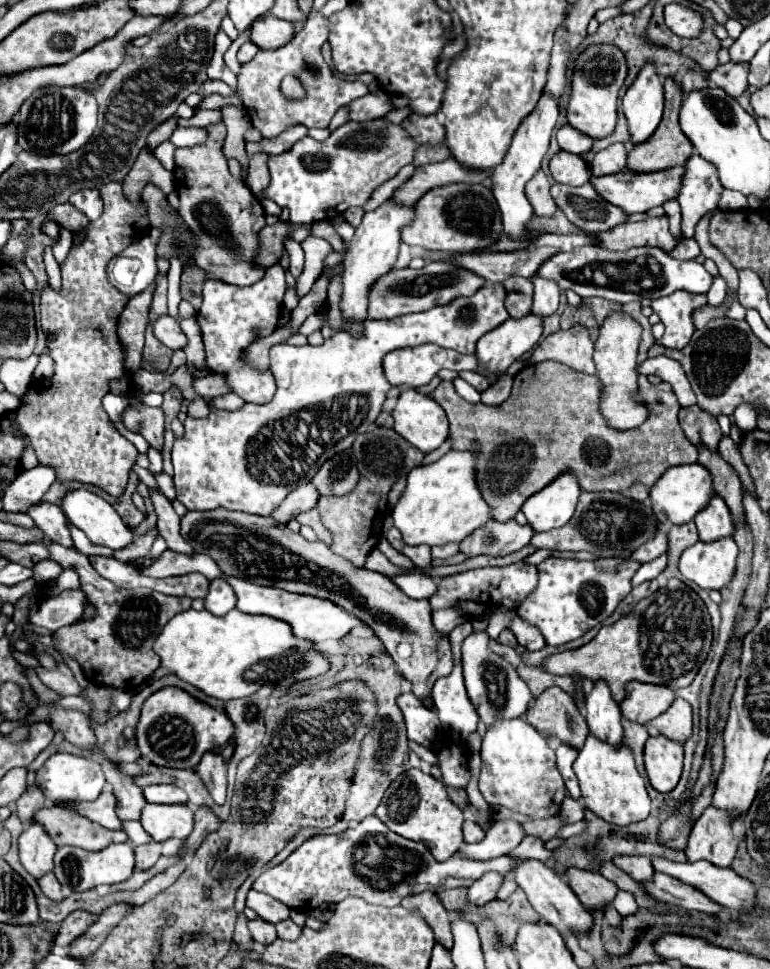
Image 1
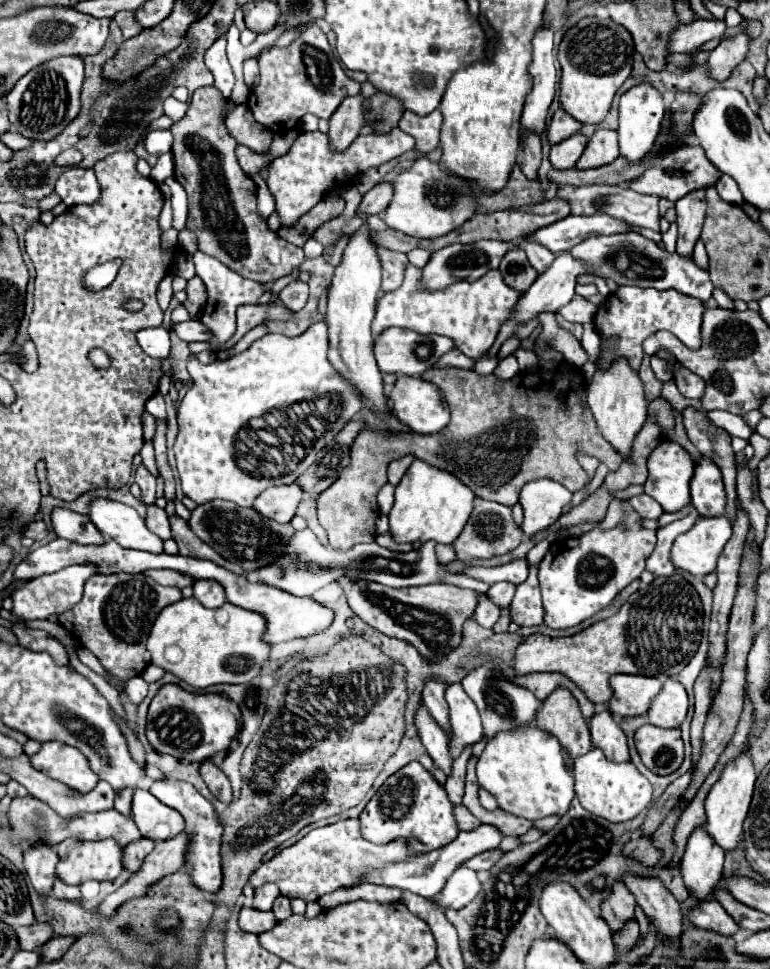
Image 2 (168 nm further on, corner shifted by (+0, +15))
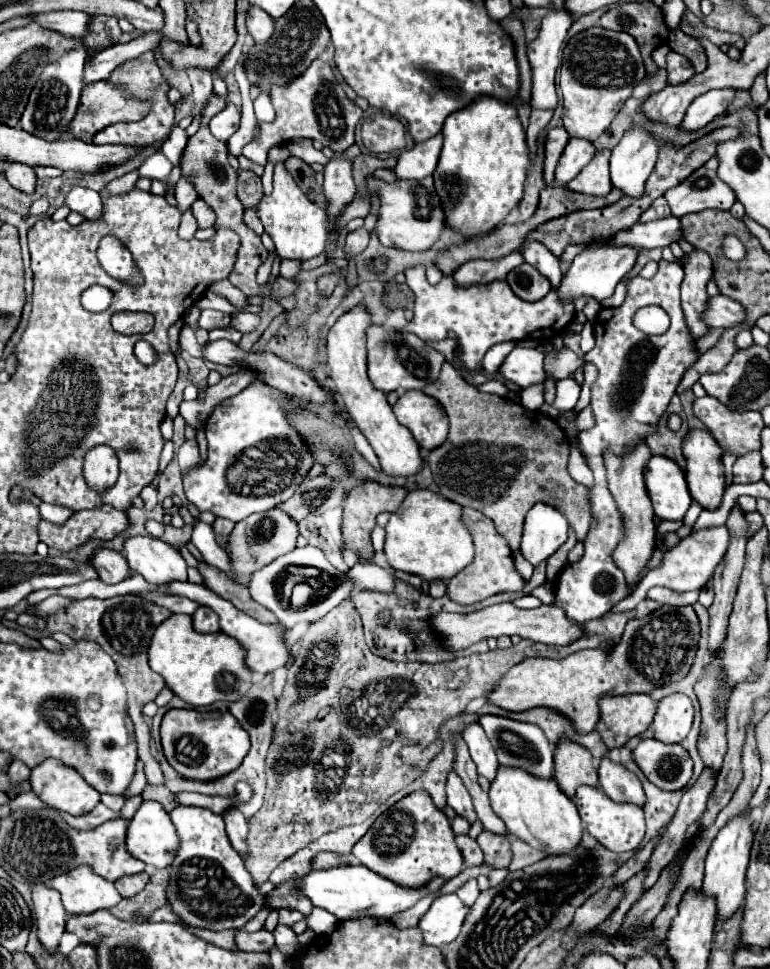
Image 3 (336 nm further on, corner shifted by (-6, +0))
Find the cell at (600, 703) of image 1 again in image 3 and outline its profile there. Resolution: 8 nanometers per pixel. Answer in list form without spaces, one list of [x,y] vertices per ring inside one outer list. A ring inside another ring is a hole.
[[[604,755],[600,759],[598,775],[600,775],[598,783],[600,783],[602,791],[608,793],[610,799],[644,805],[646,797],[644,797],[640,779],[632,771],[628,771],[622,763],[610,759],[610,755]]]

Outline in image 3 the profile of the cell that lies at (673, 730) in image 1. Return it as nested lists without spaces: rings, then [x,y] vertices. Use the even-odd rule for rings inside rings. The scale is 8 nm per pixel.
[[[674,693],[664,697],[658,703],[658,711],[654,715],[654,737],[660,739],[662,743],[680,743],[690,727],[692,727],[692,717],[694,717],[694,709],[692,709],[692,701],[682,695],[682,693]]]

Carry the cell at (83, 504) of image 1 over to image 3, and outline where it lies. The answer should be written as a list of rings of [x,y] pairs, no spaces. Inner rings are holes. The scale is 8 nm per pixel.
[[[128,537],[124,541],[122,555],[132,571],[144,575],[150,583],[186,581],[186,561],[176,547],[154,537]]]

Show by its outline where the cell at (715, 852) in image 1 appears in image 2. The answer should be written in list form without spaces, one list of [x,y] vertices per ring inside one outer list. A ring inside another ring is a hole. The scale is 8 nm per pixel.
[[[696,828],[688,840],[686,854],[680,862],[682,880],[690,894],[706,900],[722,878],[724,850],[706,834],[706,828]]]

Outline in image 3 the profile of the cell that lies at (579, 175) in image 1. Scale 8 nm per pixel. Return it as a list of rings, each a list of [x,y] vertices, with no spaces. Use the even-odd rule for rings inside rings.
[[[570,139],[560,161],[556,167],[556,183],[558,185],[566,185],[570,183],[580,169],[584,169],[588,165],[588,161],[596,155],[596,147],[592,141],[588,139]]]

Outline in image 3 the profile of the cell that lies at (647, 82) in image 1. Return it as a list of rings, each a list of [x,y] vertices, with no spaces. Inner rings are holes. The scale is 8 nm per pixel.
[[[632,125],[622,141],[612,149],[612,157],[610,157],[610,177],[612,177],[612,185],[616,189],[622,189],[624,195],[630,197],[640,197],[644,193],[644,183],[650,177],[650,173],[654,171],[654,165],[658,161],[658,141],[656,137],[638,125]]]

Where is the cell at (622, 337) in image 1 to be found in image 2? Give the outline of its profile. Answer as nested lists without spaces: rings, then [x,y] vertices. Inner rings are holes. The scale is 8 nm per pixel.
[[[614,360],[614,364],[606,372],[596,370],[586,400],[600,434],[606,436],[606,440],[614,446],[614,450],[620,456],[628,458],[632,452],[632,442],[646,420],[646,400],[640,376],[628,366],[626,360]]]

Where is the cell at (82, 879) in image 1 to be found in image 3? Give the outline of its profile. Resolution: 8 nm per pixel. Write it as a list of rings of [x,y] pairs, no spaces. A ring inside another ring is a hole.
[[[88,865],[74,867],[68,873],[50,879],[50,887],[60,891],[68,915],[110,909],[122,899],[114,883],[94,873]]]

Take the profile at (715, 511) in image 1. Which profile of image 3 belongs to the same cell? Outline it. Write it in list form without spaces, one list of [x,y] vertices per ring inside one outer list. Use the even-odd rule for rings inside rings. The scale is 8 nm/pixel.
[[[690,431],[684,439],[686,481],[694,501],[706,511],[716,511],[726,489],[722,449],[708,431]]]

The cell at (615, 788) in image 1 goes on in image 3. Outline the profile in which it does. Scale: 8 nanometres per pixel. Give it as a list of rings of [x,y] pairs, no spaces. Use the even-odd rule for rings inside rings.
[[[580,785],[574,795],[574,803],[580,811],[584,827],[590,831],[592,837],[604,843],[604,847],[622,853],[622,851],[632,851],[642,843],[646,825],[644,825],[644,809],[640,805],[616,803],[600,787],[592,787],[592,785]]]

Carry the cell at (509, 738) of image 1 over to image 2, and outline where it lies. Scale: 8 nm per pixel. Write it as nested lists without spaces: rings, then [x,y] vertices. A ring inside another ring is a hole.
[[[536,726],[516,732],[500,732],[488,740],[482,756],[478,758],[476,774],[478,784],[496,798],[500,810],[526,820],[564,816],[574,798],[574,780],[564,768],[558,740]]]

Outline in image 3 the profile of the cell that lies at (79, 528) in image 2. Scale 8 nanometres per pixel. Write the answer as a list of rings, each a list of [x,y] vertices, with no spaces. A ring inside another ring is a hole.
[[[96,547],[92,555],[88,557],[88,563],[96,569],[98,577],[102,577],[106,583],[118,583],[120,579],[126,579],[130,575],[130,567],[122,553],[106,547]]]

